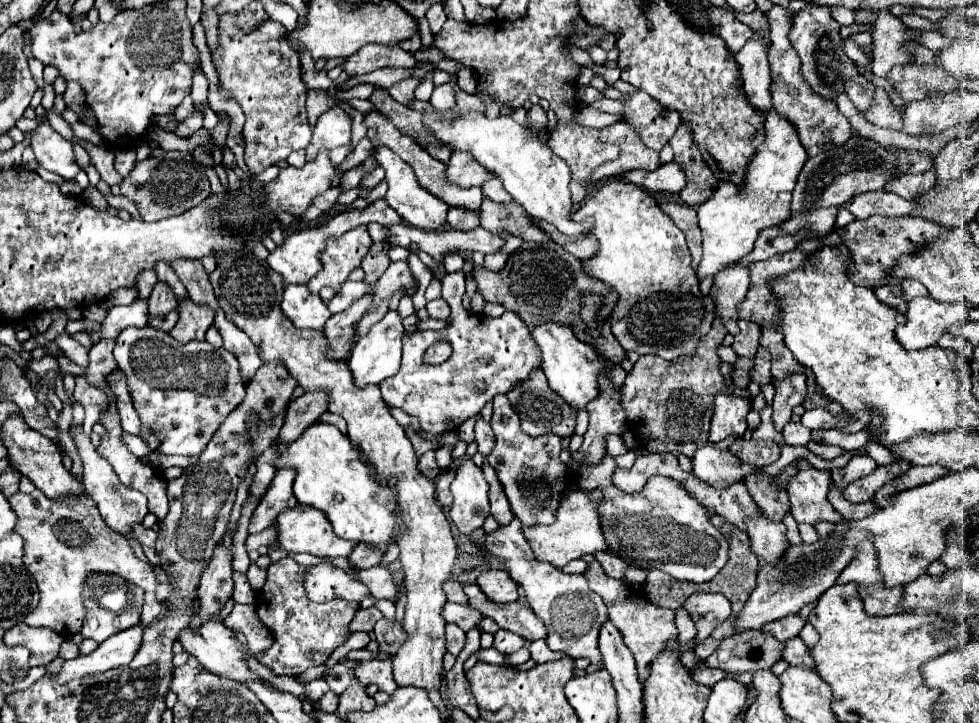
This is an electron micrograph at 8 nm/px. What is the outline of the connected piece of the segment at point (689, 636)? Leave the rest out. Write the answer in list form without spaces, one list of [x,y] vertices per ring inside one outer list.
[[[680,609],[680,611],[676,611],[676,627],[678,627],[678,631],[680,631],[680,639],[684,641],[684,643],[690,643],[694,637],[696,637],[696,627],[694,627],[694,621],[690,619],[690,615],[684,611],[684,609]]]

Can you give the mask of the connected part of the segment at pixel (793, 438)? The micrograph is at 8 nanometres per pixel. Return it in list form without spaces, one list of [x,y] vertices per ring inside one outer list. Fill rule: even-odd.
[[[788,423],[782,431],[786,445],[800,445],[806,447],[810,441],[810,429],[806,429],[802,423]]]

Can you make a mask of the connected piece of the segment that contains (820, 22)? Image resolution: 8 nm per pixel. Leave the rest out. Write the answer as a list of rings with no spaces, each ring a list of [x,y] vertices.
[[[808,3],[806,11],[794,15],[794,25],[790,29],[790,43],[800,55],[802,61],[802,77],[810,85],[812,93],[820,95],[826,101],[836,101],[848,79],[858,75],[854,61],[844,53],[844,41],[840,37],[840,23],[830,15],[830,7],[822,7],[816,3]]]

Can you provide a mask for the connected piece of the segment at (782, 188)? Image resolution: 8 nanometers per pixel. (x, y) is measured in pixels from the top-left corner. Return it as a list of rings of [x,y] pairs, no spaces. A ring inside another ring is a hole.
[[[776,111],[766,117],[766,141],[758,147],[754,159],[748,165],[744,187],[738,189],[734,183],[720,181],[712,197],[698,209],[698,225],[702,231],[702,261],[696,269],[698,279],[718,275],[722,269],[742,259],[754,249],[758,233],[766,227],[776,227],[790,217],[790,201],[796,185],[796,177],[804,167],[808,155],[800,147],[796,129],[786,123]]]

